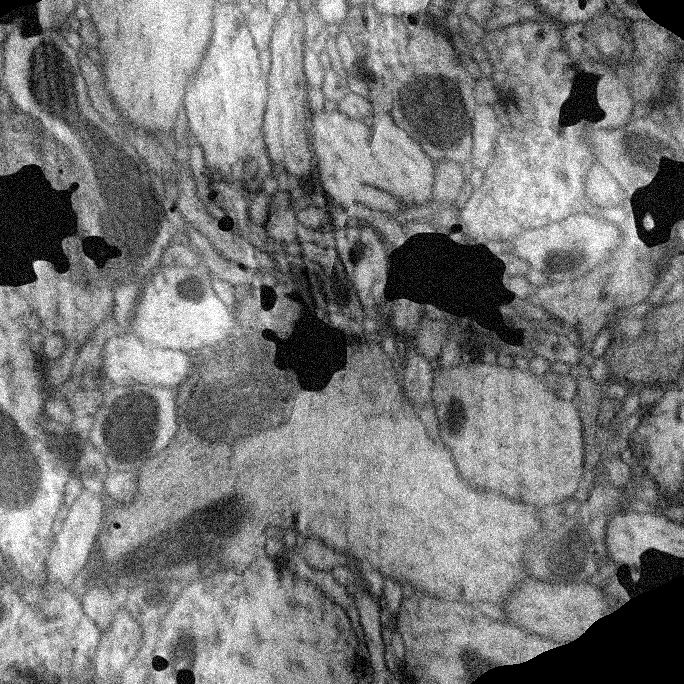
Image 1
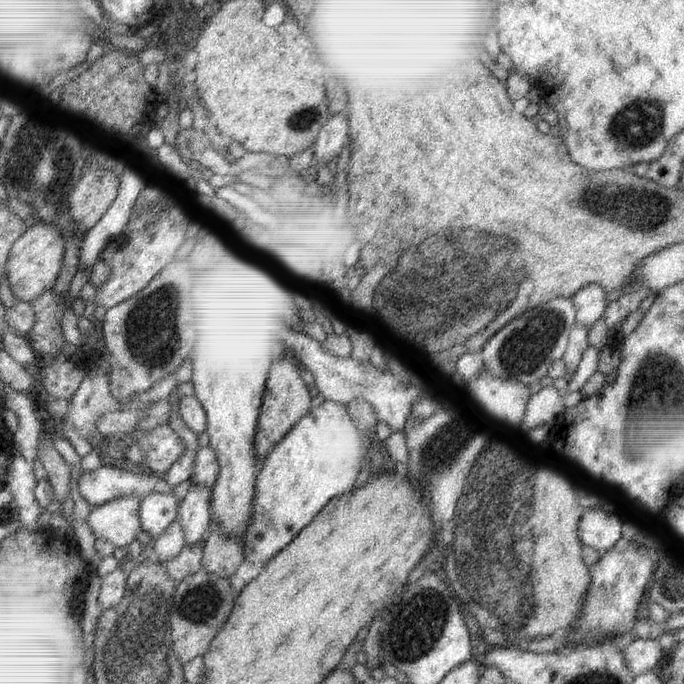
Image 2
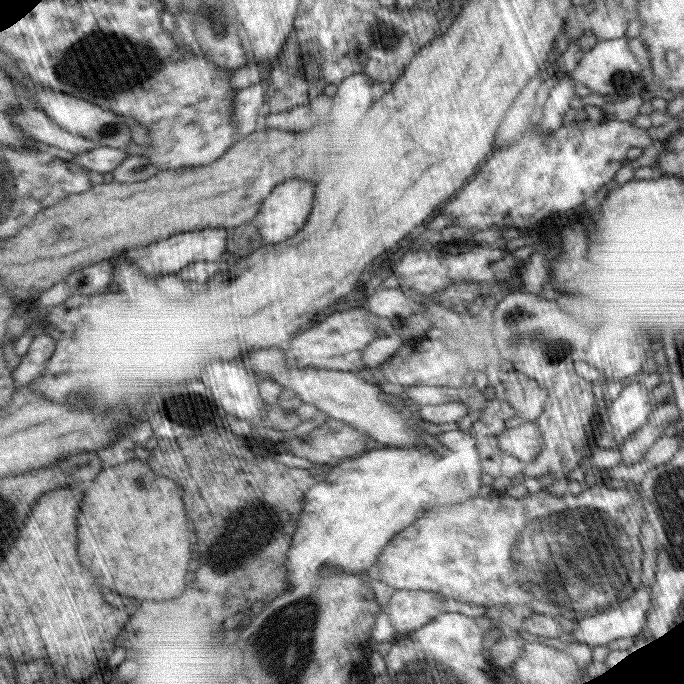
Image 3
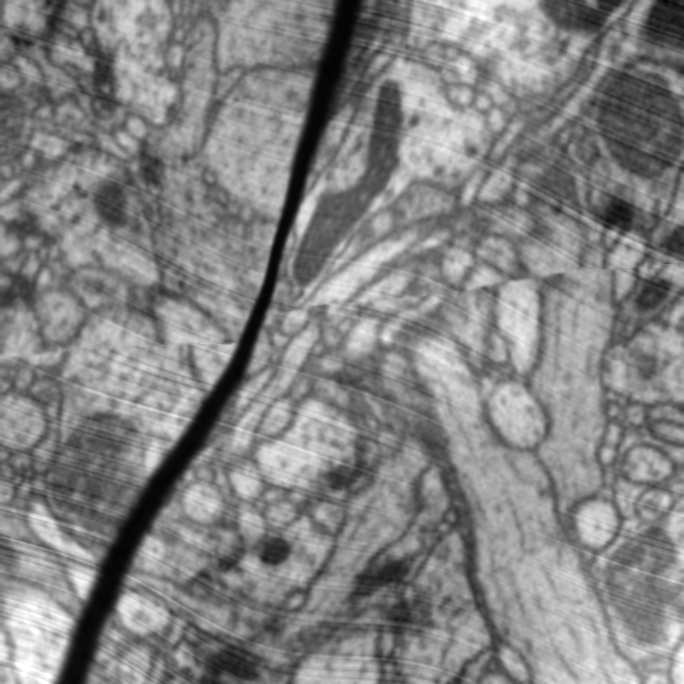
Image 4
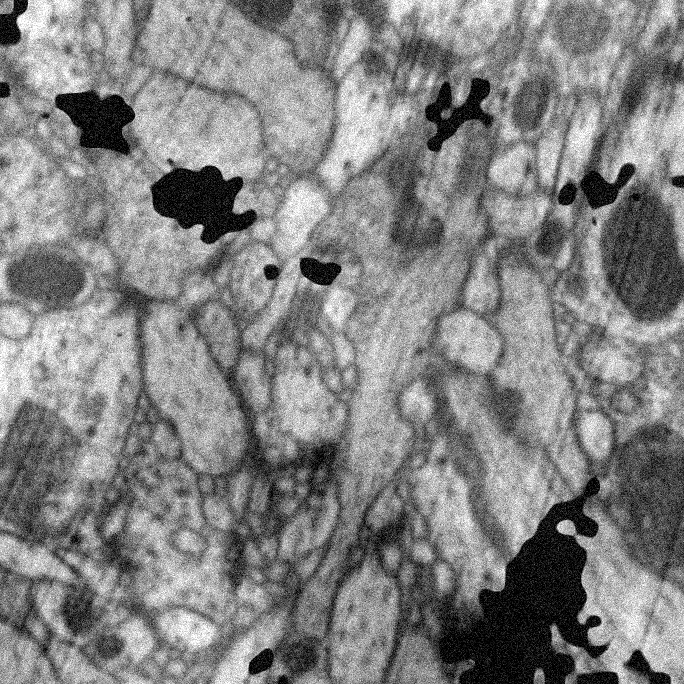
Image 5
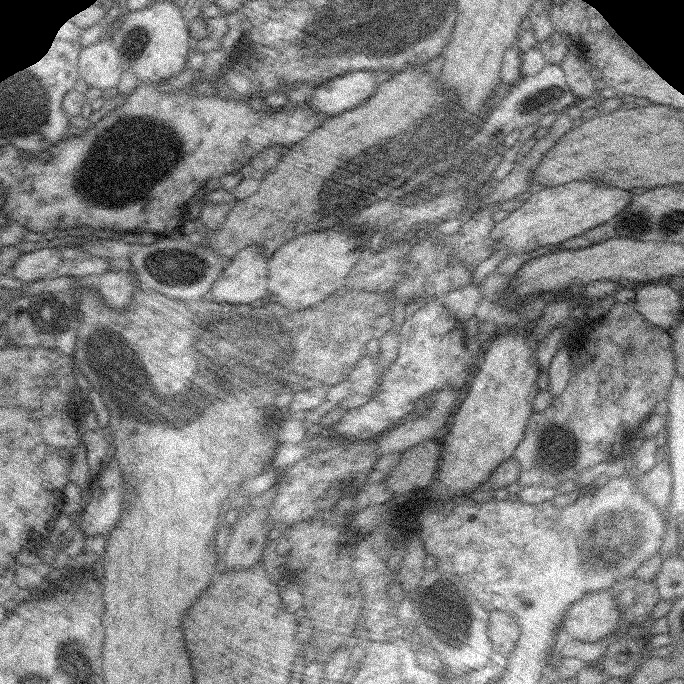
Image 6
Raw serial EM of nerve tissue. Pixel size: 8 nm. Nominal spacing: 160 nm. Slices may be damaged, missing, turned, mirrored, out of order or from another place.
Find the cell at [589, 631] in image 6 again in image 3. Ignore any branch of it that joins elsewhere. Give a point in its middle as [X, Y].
[545, 677]

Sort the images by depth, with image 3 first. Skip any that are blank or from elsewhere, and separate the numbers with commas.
3, 4, 5, 6, 1, 2

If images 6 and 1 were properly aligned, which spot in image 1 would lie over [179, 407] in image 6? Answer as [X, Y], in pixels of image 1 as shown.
[307, 425]

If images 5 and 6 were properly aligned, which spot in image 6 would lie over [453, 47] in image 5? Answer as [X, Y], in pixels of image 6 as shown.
[58, 408]

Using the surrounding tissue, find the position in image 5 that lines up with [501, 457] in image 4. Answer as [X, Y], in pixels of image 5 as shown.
[460, 371]

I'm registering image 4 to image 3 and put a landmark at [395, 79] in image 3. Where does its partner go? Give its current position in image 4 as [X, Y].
[588, 557]

